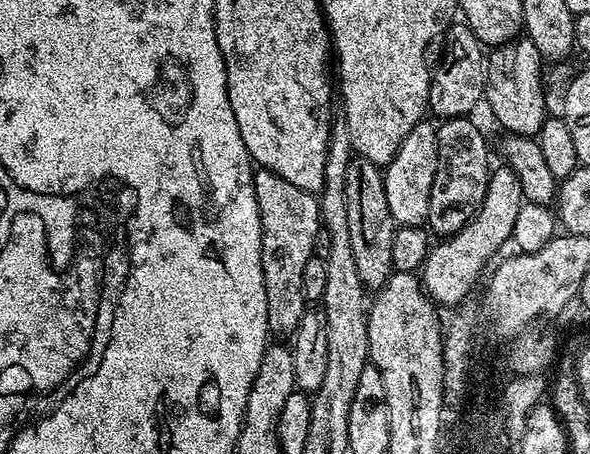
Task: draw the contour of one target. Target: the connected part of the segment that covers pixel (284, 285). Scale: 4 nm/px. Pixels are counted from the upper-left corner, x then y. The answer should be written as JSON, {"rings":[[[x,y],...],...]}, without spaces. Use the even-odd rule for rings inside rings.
{"rings":[[[262,168],[255,170],[255,196],[261,222],[261,272],[265,276],[267,329],[272,335],[291,336],[309,306],[303,299],[301,279],[305,277],[305,264],[314,255],[314,241],[321,231],[319,199]]]}

